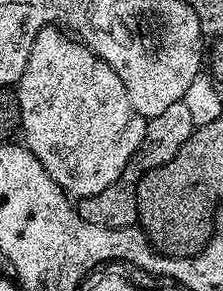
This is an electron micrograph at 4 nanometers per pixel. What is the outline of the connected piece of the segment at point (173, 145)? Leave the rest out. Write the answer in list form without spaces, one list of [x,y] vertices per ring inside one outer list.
[[[183,101],[170,105],[158,117],[147,120],[144,129],[142,145],[134,153],[134,157],[126,165],[122,177],[102,189],[102,193],[83,196],[75,204],[76,211],[90,225],[98,225],[106,229],[122,229],[123,227],[135,227],[138,223],[138,205],[136,204],[136,186],[146,172],[155,167],[166,165],[186,145],[186,141],[192,136],[194,124],[191,121],[190,112]]]

